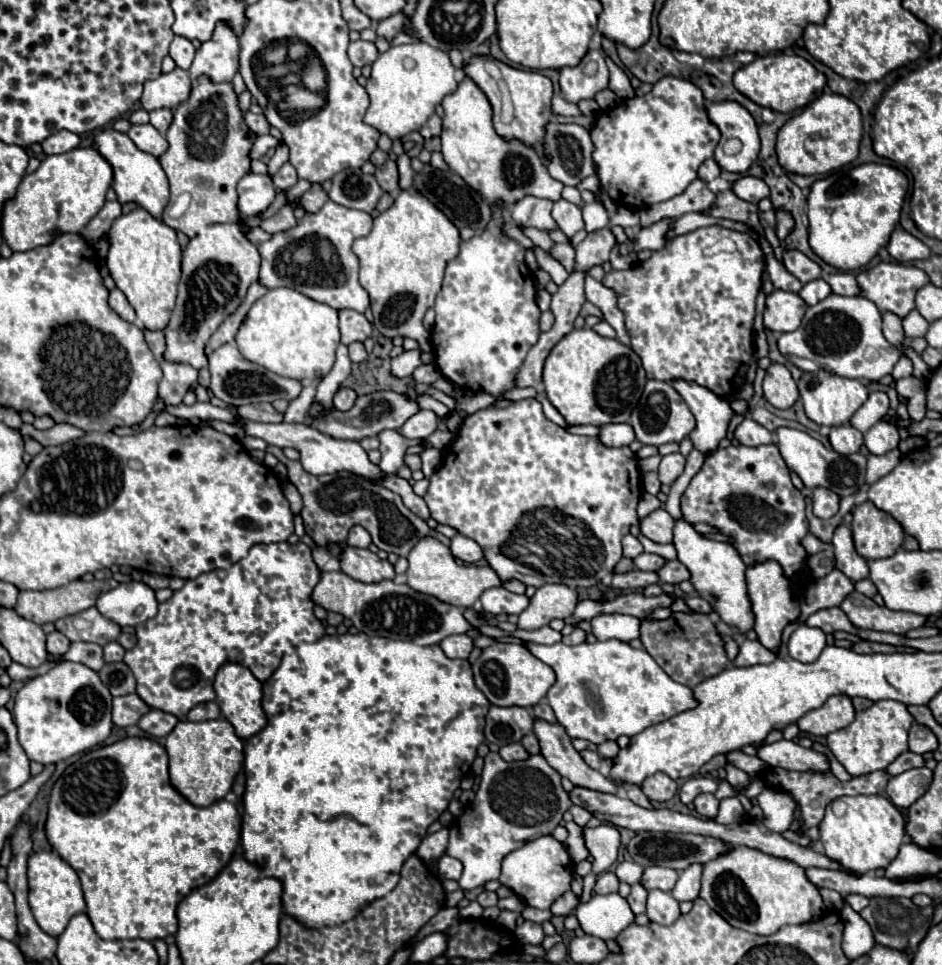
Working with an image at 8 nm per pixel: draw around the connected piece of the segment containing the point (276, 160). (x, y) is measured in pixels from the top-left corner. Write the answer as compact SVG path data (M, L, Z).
M280 142L278 146L276 146L276 154L272 156L272 160L268 162L268 174L272 176L286 160L288 160L288 156L290 156L290 152L288 152L288 148L286 148L286 144L284 142Z

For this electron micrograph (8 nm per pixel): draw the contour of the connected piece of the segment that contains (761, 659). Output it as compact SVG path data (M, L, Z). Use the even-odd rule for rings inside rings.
M744 640L740 644L738 656L730 662L730 666L754 666L754 664L770 664L776 656L766 650L758 640Z

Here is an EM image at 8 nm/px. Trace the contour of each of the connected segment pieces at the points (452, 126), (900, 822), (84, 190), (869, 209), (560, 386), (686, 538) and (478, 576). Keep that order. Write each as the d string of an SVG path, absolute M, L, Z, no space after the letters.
M464 76L456 92L442 100L442 108L442 156L450 170L462 176L474 190L478 190L484 200L494 202L500 198L504 202L516 202L526 194L548 198L552 202L562 198L564 184L558 184L558 180L546 172L534 148L528 148L518 140L504 142L494 132L490 102L486 100L486 94L474 84L474 80Z
M844 796L848 804L844 816L836 816L832 808L826 808L826 816L820 822L820 842L824 844L824 854L838 860L844 868L854 872L872 872L886 868L890 860L898 854L902 840L906 836L906 822L900 810L886 796Z
M74 148L66 154L46 156L40 168L26 174L16 194L2 210L2 238L12 252L28 252L52 244L60 234L78 234L106 202L106 190L112 184L112 168L90 148Z
M860 164L816 180L808 194L812 250L838 270L866 266L876 252L888 244L890 234L900 220L906 192L906 174L888 164Z
M590 328L572 330L550 352L544 364L544 390L568 424L622 424L636 408L646 374L640 358L624 344L602 338Z
M678 518L674 524L674 546L678 552L678 560L690 570L692 584L698 590L698 594L708 602L712 602L712 608L720 614L720 618L728 626L736 626L742 634L748 632L754 624L754 616L746 592L746 578L744 578L746 564L738 556L738 550L730 542L706 538L704 534L696 532L694 526L684 518Z
M424 536L422 540L418 540L418 544L408 554L408 562L410 562L410 566L406 570L408 586L412 586L416 592L436 596L438 600L454 604L458 608L474 606L474 602L480 598L480 594L492 586L504 586L506 590L510 590L514 594L526 592L526 586L518 580L510 580L504 584L490 566L476 568L476 566L466 566L466 564L456 562L454 556L450 554L448 546L444 546L440 540L434 540L434 536Z

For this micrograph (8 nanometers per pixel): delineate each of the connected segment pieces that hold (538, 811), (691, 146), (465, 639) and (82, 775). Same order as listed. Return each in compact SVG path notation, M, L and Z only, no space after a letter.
M490 752L484 758L482 782L472 806L468 806L450 826L446 854L464 864L462 878L458 880L460 888L470 890L488 880L498 880L506 854L522 848L530 840L552 834L570 804L572 802L560 784L560 774L544 756L538 754L522 762L504 762L498 752Z
M664 76L658 80L650 94L622 100L618 106L600 112L590 136L594 144L592 162L602 190L614 200L616 206L626 206L632 210L642 210L682 194L698 178L700 164L714 154L720 140L718 128L706 114L702 90L688 80L674 76Z
M456 634L456 636L448 636L440 642L440 648L444 650L444 654L448 658L470 658L472 650L474 650L474 638L466 636L466 634Z
M124 738L120 742L114 742L110 746L102 746L96 750L86 752L80 760L70 764L62 776L56 780L52 794L50 794L50 804L48 804L48 820L46 820L46 836L48 842L54 846L54 850L76 870L84 898L86 898L86 914L92 920L96 932L104 940L132 940L132 938L142 938L142 940L158 940L166 938L170 934L176 934L178 930L178 918L176 918L176 906L180 900L194 888L208 884L234 856L240 840L240 814L238 808L228 800L214 802L206 808L198 808L190 804L172 784L168 776L168 754L162 744L158 744L154 738Z

